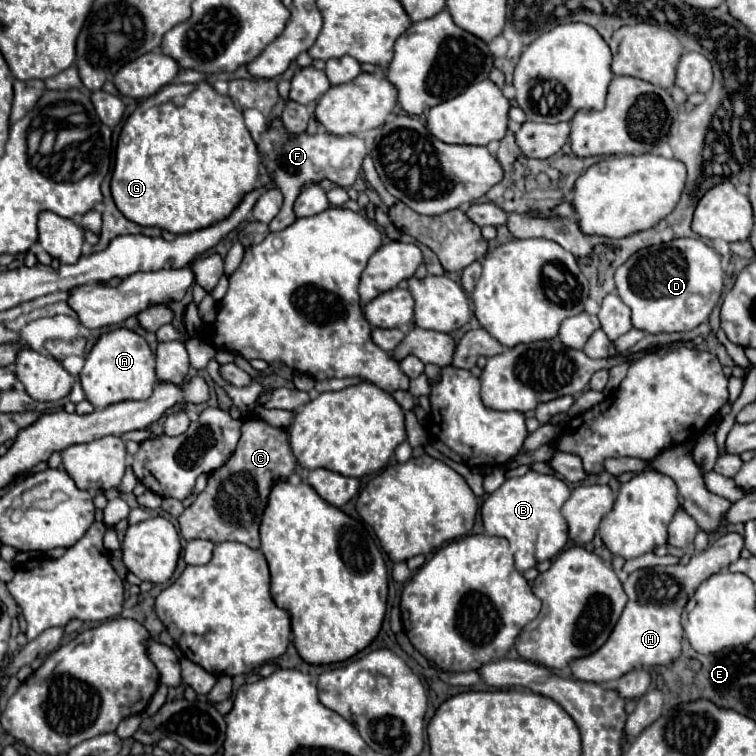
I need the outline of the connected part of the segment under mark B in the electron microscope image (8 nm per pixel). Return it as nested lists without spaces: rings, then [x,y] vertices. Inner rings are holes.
[[[529,470],[525,476],[507,478],[499,490],[489,494],[481,506],[481,518],[489,536],[507,538],[515,556],[515,568],[525,572],[543,560],[551,560],[569,542],[567,522],[561,516],[561,506],[571,496],[569,486],[551,474]]]

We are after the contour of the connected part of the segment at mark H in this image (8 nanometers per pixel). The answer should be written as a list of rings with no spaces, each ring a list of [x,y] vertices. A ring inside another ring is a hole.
[[[729,532],[719,540],[715,540],[705,552],[695,554],[687,564],[643,568],[629,574],[627,582],[623,584],[629,602],[615,630],[611,632],[611,638],[595,654],[575,660],[571,664],[573,676],[599,684],[605,680],[617,680],[631,670],[665,666],[677,660],[681,654],[681,638],[683,638],[681,612],[689,600],[687,588],[697,588],[705,578],[733,564],[739,558],[741,550],[743,550],[743,536],[737,532]]]

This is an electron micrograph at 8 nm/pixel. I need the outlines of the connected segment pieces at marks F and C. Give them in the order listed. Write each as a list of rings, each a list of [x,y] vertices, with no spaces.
[[[279,118],[271,120],[267,130],[261,134],[259,148],[261,148],[261,152],[265,152],[267,174],[271,174],[273,184],[279,190],[283,190],[283,196],[285,196],[285,204],[283,204],[281,212],[269,224],[271,232],[285,230],[287,226],[291,226],[297,220],[297,216],[293,212],[293,204],[295,204],[295,200],[301,194],[305,184],[319,184],[321,180],[331,180],[333,184],[347,188],[357,180],[357,176],[361,172],[363,158],[367,156],[365,138],[359,138],[353,134],[335,136],[335,134],[329,134],[325,130],[319,130],[317,134],[303,132],[299,136],[293,136],[293,134],[285,132],[285,126]]]
[[[243,420],[241,440],[231,458],[215,472],[209,474],[207,488],[193,500],[179,516],[179,528],[185,540],[235,540],[249,548],[259,548],[259,522],[267,506],[267,496],[277,478],[287,480],[295,470],[295,456],[289,446],[285,428],[273,428],[263,420]]]

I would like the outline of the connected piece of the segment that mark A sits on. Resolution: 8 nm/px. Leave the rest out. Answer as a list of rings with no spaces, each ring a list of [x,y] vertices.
[[[127,328],[107,332],[89,352],[87,362],[79,374],[79,382],[85,390],[87,400],[99,410],[123,400],[145,400],[153,394],[157,382],[155,354],[145,338]]]

